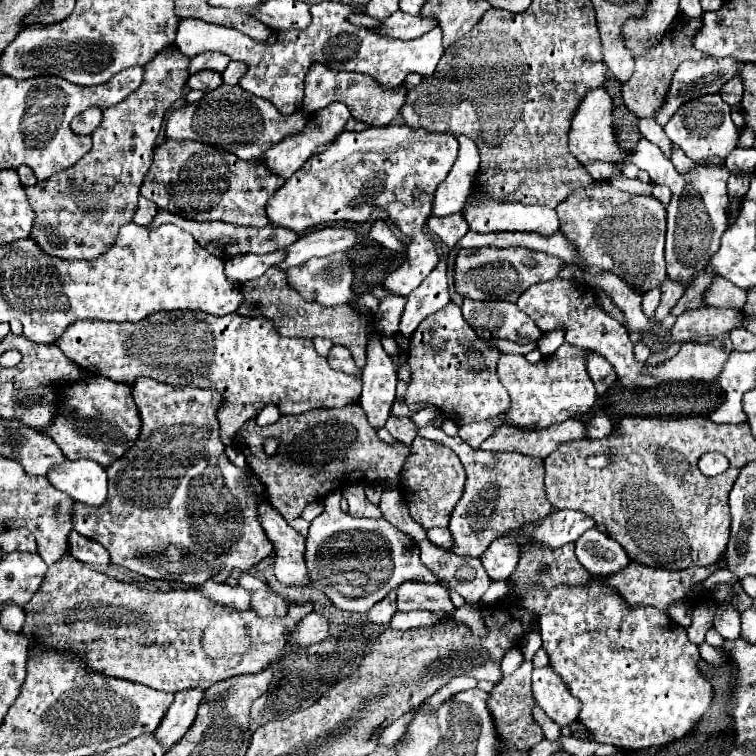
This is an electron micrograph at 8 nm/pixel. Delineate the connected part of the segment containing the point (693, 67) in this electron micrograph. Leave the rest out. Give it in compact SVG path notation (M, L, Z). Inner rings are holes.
M703 58L699 62L691 62L691 60L683 62L673 76L673 82L667 90L661 108L653 116L655 122L665 126L667 120L671 120L671 116L677 112L677 108L683 102L719 92L729 78L739 74L739 70L741 64L731 58L723 58L723 60Z

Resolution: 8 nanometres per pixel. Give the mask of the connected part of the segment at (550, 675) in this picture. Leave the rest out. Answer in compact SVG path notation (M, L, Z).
M551 664L533 670L533 698L559 726L569 726L581 712L579 698L569 692L563 678Z

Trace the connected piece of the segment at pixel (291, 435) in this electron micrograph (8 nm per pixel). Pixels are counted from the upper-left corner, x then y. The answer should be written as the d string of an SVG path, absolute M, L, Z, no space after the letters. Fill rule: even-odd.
M359 404L309 410L299 416L283 416L279 422L265 428L259 428L255 420L247 420L237 432L235 444L245 454L249 468L267 484L267 498L271 506L275 506L287 522L299 518L309 502L325 498L329 492L351 482L373 484L389 480L399 486L401 470L411 450L403 442L387 444L377 438L377 430L367 422ZM267 436L281 438L277 456L267 456L263 452L263 440Z

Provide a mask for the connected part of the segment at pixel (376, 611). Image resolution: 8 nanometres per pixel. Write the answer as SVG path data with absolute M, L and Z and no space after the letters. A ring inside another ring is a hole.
M393 590L391 594L387 594L387 598L383 598L381 602L377 602L371 610L369 610L369 620L375 622L375 624L387 624L395 612L397 612L397 606L395 606L395 598L397 598L397 590Z

